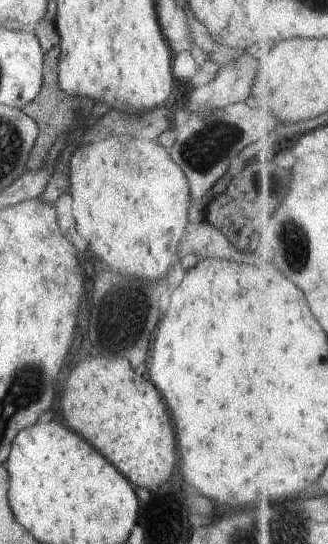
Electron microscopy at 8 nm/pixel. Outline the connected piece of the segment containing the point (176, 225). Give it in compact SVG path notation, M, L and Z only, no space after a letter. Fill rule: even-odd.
M111 134L102 140L79 145L72 150L69 158L68 195L75 231L110 272L156 280L164 272L177 268L179 257L185 250L185 236L189 228L188 208L192 200L182 169L170 158L169 150L158 142Z

